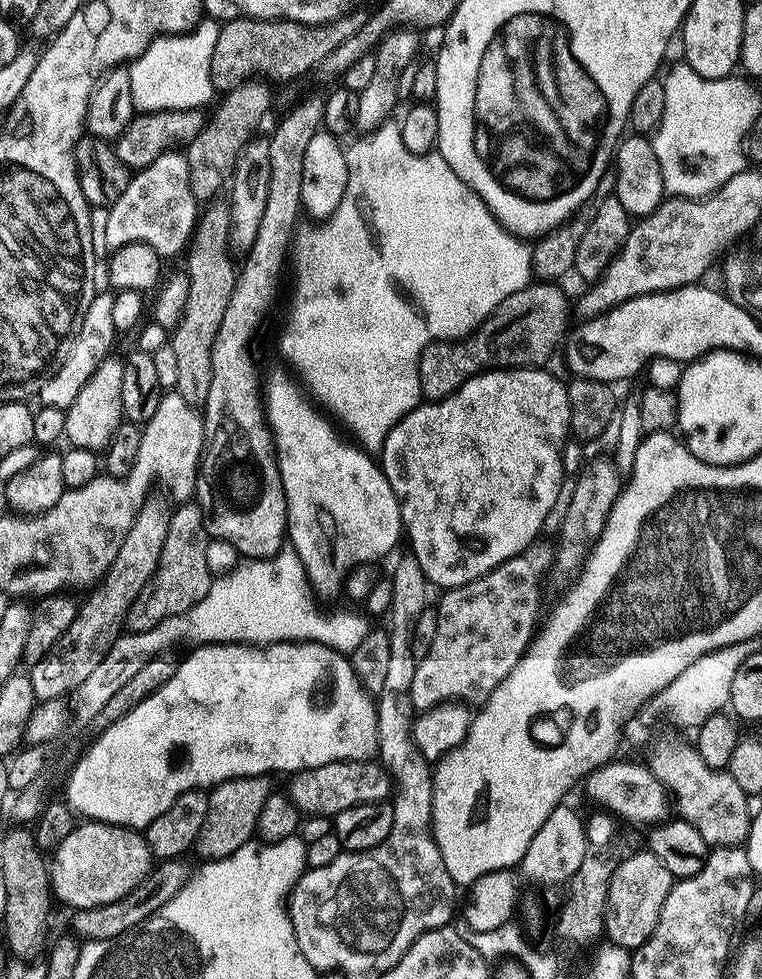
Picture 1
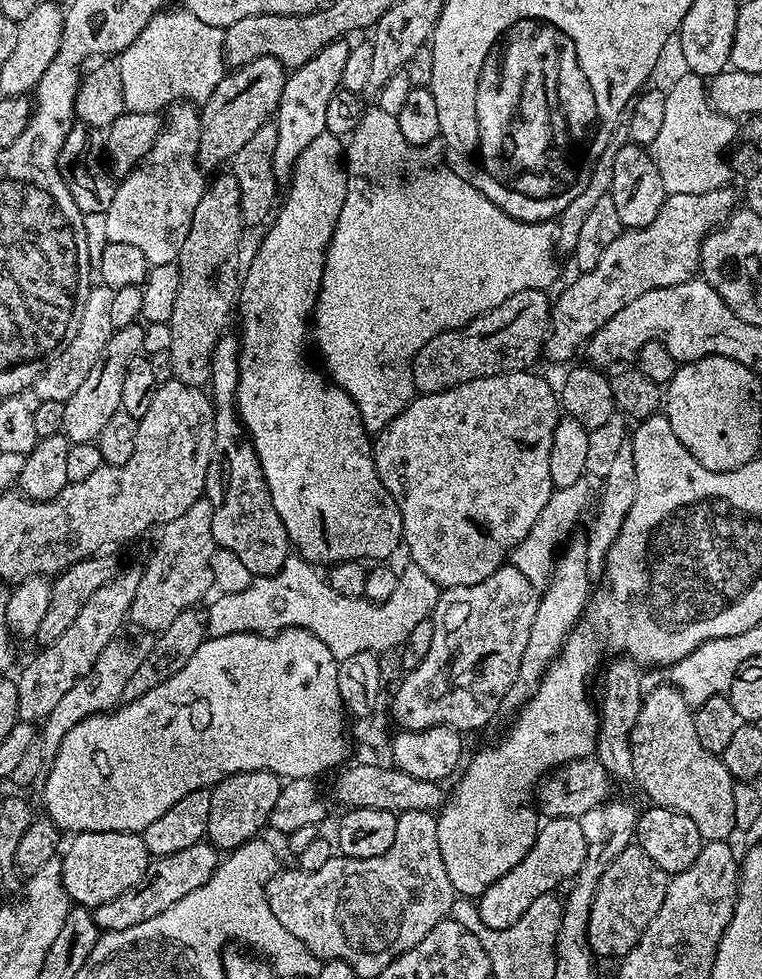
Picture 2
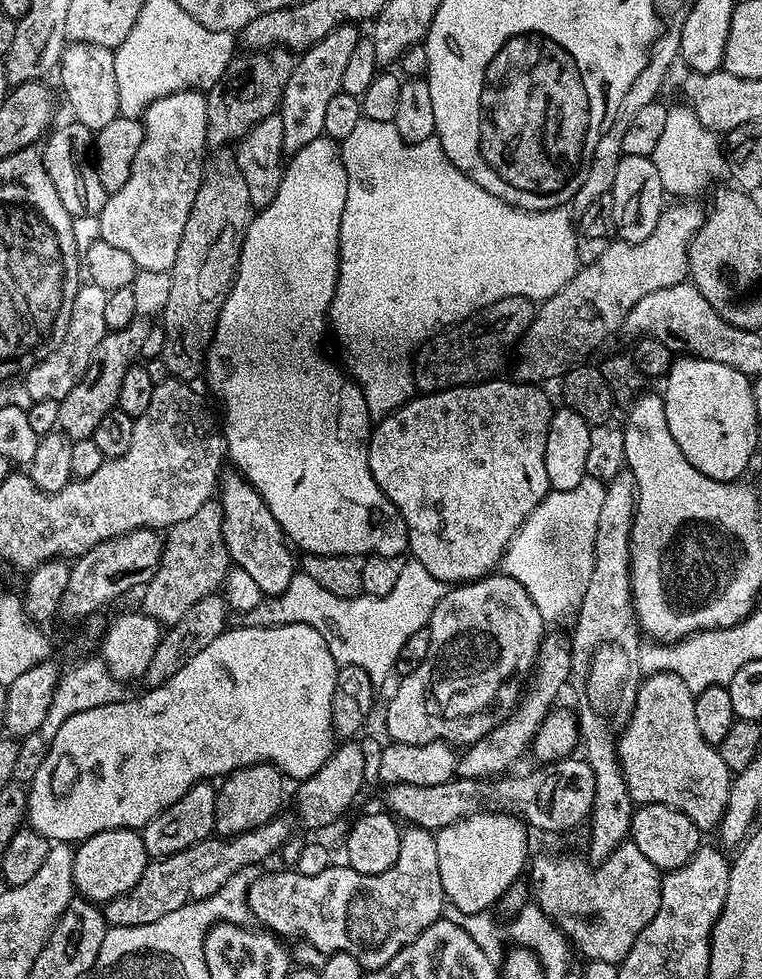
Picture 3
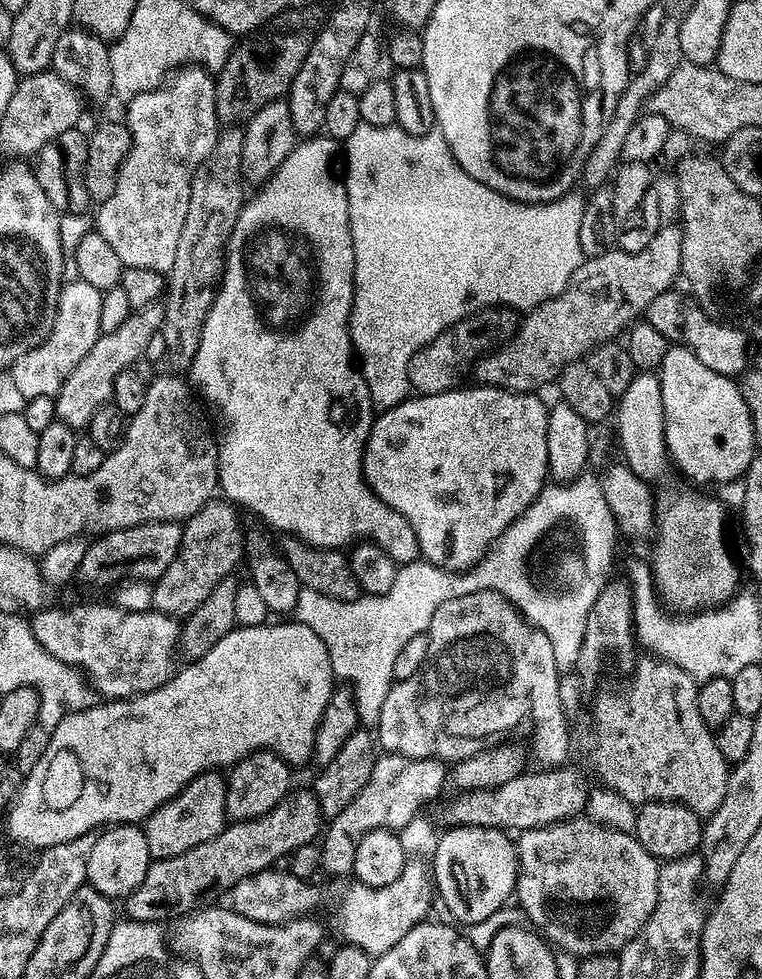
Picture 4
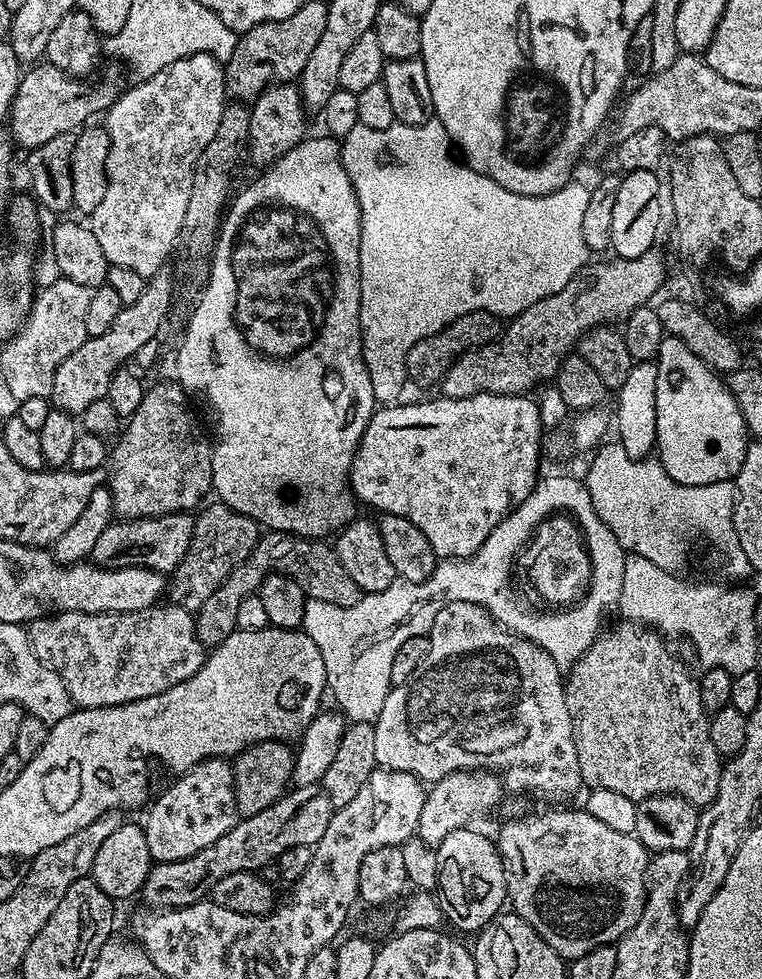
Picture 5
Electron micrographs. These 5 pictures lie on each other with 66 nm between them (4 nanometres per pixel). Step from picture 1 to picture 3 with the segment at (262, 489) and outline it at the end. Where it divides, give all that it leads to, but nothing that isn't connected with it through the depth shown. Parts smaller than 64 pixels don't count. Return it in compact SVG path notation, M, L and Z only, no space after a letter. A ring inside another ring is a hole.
M343 24L338 30L332 30L314 47L307 49L297 59L296 69L286 82L286 90L280 99L278 115L282 118L282 132L285 153L291 154L310 146L314 138L324 135L326 126L326 106L334 99L334 94L341 92L342 73L352 56L354 46L362 39L361 29L355 24ZM228 471L220 473L218 499L222 506L222 534L229 561L235 567L246 570L246 574L254 578L258 590L262 590L265 597L275 598L282 595L286 586L290 586L292 579L297 576L298 560L292 557L290 541L282 526L278 526L278 518L270 514L270 506L266 506L262 494L258 494L252 483L244 479L239 471Z

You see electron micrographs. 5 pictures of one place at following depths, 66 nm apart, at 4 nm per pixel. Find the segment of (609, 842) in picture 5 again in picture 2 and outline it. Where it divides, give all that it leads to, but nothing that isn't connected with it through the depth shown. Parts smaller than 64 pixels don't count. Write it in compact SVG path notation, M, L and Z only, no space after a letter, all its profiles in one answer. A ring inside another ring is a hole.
M635 847L625 849L602 875L589 918L589 944L597 957L623 958L642 938L666 898L669 873L663 872Z

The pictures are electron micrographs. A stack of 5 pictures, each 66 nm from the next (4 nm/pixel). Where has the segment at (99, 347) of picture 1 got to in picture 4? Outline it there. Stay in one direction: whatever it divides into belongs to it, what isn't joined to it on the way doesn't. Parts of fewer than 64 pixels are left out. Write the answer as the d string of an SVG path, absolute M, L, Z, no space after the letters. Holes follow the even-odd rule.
M76 278L73 281L73 284L65 283L57 295L50 331L43 337L45 340L41 344L39 341L12 363L11 382L18 386L25 401L56 396L58 390L62 390L62 382L70 378L70 370L74 370L74 366L78 366L78 362L86 358L86 353L94 346L94 342L98 342L101 333L98 321L104 293L85 280Z

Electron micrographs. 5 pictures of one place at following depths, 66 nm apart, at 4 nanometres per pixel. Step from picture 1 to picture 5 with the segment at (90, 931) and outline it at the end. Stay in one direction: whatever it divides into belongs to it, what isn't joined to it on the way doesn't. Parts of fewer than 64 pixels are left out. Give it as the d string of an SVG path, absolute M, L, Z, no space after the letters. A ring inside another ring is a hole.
M320 784L301 788L293 787L259 814L237 819L236 824L226 834L218 838L206 850L198 850L182 862L153 863L146 882L138 893L149 909L185 908L198 903L211 893L212 888L228 874L258 872L270 862L275 863L280 856L293 846L313 847L325 834L333 814L332 803L326 790Z

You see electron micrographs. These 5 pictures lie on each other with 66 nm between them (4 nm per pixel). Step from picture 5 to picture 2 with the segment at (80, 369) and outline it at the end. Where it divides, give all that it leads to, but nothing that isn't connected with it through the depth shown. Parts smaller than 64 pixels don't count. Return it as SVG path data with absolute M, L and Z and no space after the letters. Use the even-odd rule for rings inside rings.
M137 322L118 328L113 331L110 342L106 342L106 350L98 354L98 362L90 370L90 375L82 382L81 388L64 403L66 415L62 417L64 423L63 435L67 436L73 444L90 444L102 434L102 426L110 422L115 412L121 411L122 381L126 379L126 366L134 357L141 355L145 325Z

